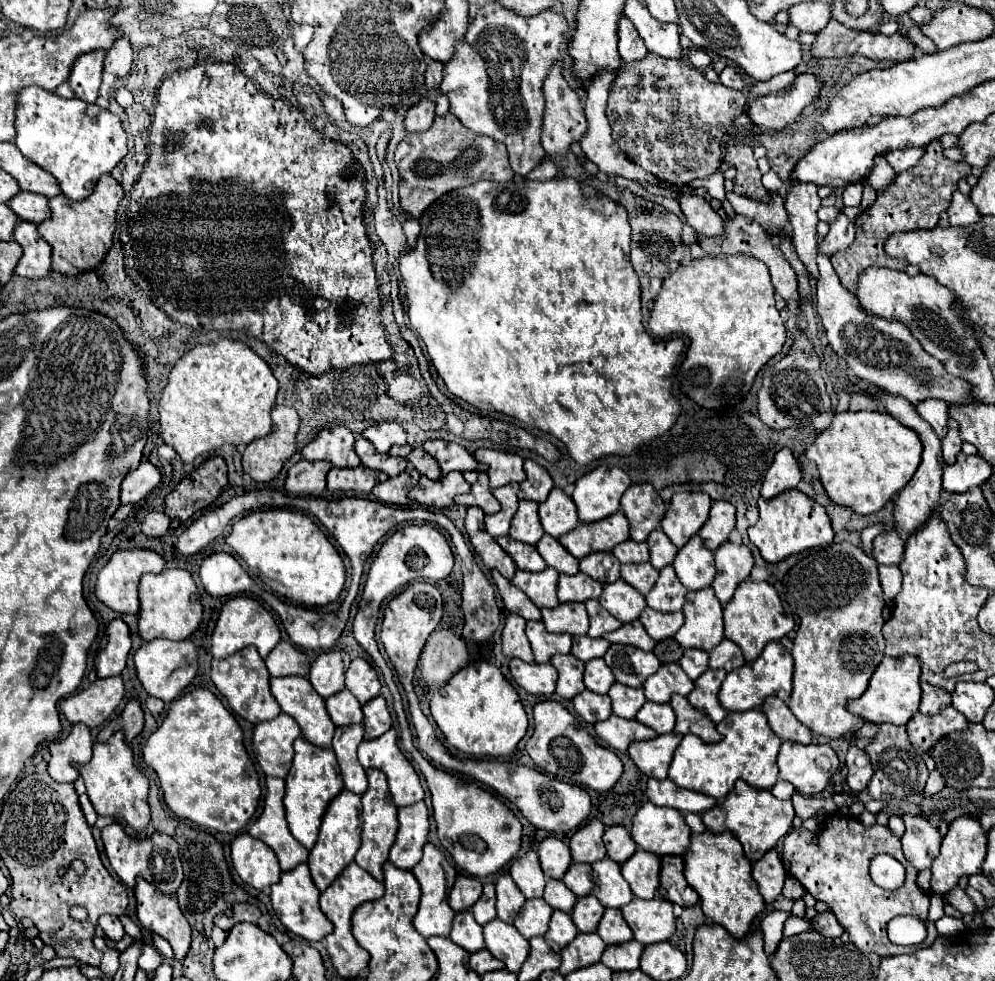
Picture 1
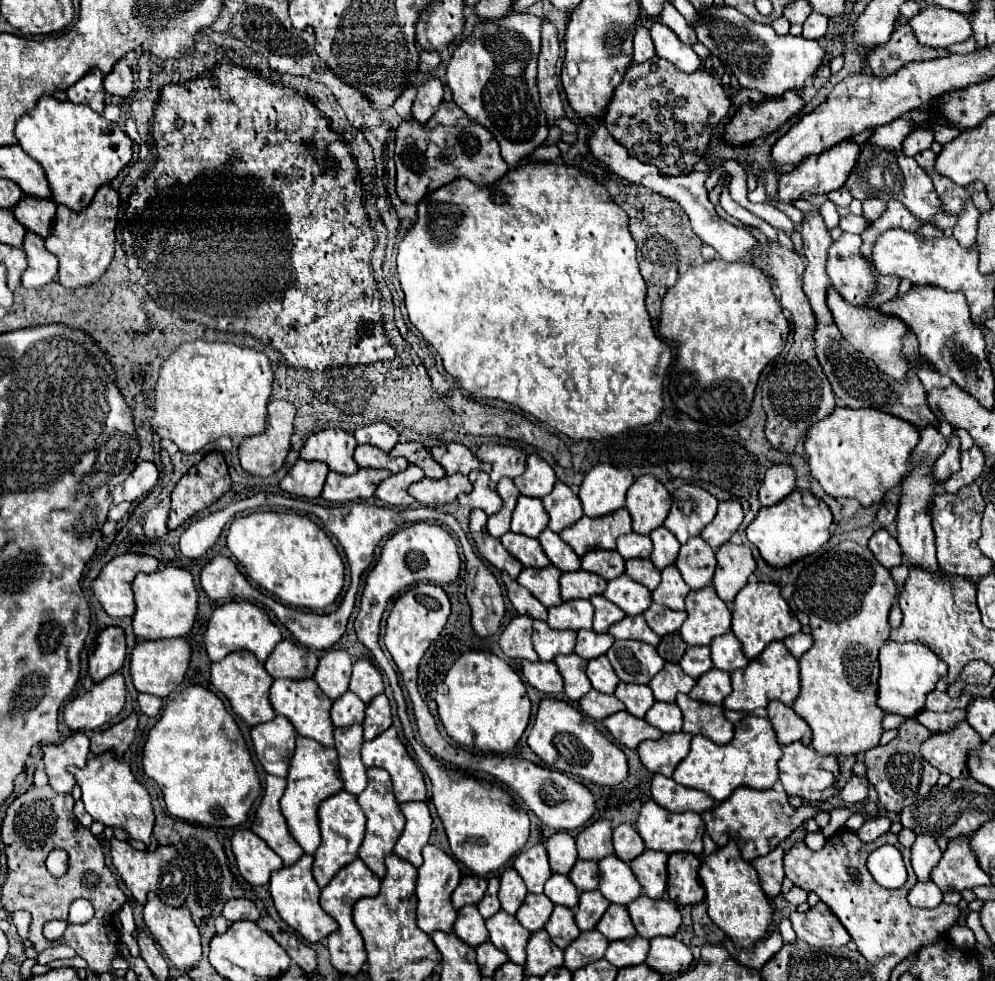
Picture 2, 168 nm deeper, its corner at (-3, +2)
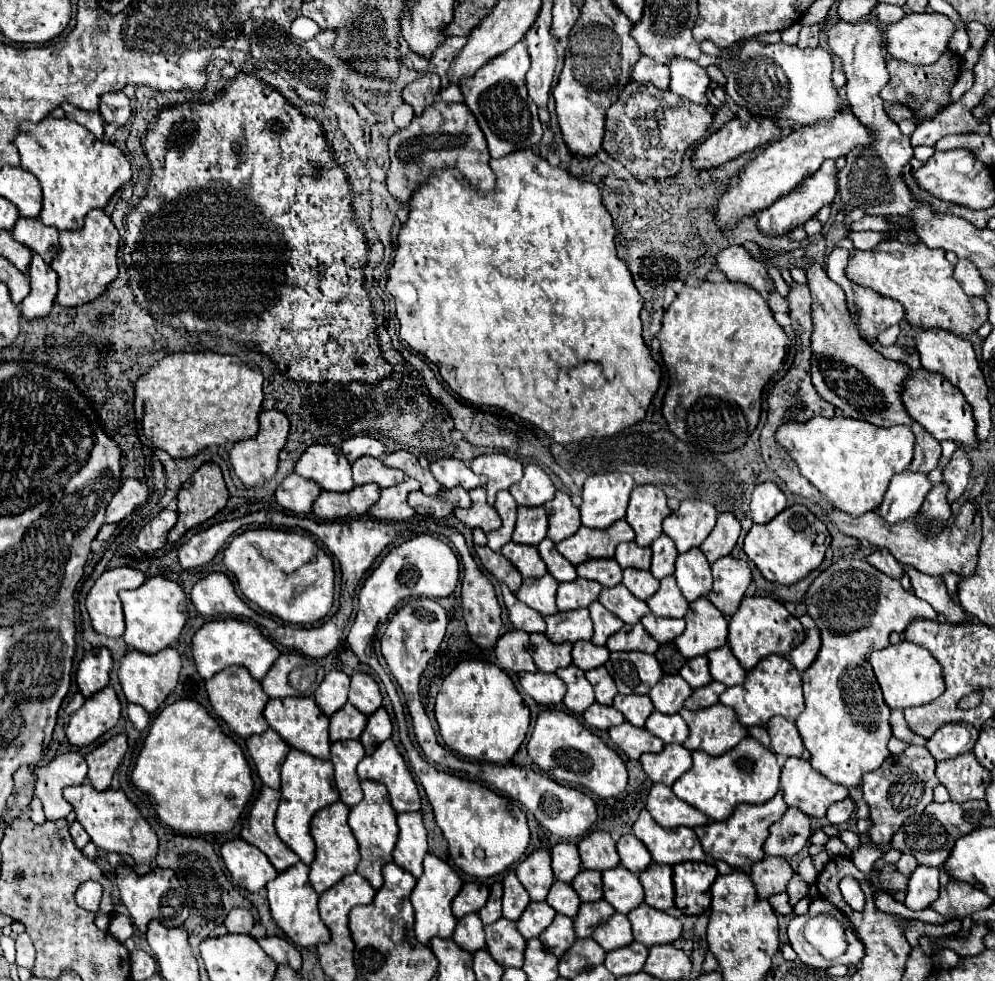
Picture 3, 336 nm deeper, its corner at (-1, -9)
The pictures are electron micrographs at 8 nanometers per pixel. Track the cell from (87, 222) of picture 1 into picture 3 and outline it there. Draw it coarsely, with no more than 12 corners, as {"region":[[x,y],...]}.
{"region":[[103,210],[59,232],[57,304],[97,300],[117,278],[119,232]]}

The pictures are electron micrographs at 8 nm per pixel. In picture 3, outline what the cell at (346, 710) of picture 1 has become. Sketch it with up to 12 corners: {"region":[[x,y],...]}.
{"region":[[345,704],[331,716],[331,742],[359,738],[367,716]]}

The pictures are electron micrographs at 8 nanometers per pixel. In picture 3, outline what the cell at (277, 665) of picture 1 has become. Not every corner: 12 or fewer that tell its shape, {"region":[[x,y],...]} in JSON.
{"region":[[283,654],[263,678],[269,698],[301,696],[289,672],[301,666],[297,654]]}

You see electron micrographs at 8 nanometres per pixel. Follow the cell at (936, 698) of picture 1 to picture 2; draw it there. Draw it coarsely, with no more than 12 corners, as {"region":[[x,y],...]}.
{"region":[[925,709],[917,715],[929,731],[947,731],[965,719],[961,709],[949,713]]}

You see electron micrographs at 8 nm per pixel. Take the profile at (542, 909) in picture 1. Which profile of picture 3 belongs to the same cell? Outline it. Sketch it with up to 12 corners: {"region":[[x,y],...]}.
{"region":[[531,902],[517,920],[529,940],[555,918],[547,902]]}

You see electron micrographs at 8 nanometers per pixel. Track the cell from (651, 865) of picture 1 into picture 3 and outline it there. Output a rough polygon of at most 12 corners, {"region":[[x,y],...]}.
{"region":[[655,862],[639,874],[645,902],[667,912],[675,906],[673,868]]}

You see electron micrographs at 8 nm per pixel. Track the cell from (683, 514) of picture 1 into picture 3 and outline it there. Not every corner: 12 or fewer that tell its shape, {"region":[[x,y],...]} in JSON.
{"region":[[685,500],[663,522],[679,552],[703,544],[717,510]]}

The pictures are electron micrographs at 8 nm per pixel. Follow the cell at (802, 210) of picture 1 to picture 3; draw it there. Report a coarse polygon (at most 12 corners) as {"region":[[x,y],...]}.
{"region":[[807,270],[813,386],[849,418],[911,426],[909,470],[929,474],[941,446],[909,418],[911,368],[859,336],[843,290]]}

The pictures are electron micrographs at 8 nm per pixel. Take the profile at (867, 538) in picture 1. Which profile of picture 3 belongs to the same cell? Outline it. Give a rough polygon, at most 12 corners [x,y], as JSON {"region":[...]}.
{"region":[[905,470],[879,506],[887,524],[915,518],[931,482]]}

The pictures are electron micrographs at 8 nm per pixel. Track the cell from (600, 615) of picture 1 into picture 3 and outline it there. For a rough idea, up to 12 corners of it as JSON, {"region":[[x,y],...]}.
{"region":[[599,602],[589,606],[595,634],[591,642],[605,646],[623,622]]}

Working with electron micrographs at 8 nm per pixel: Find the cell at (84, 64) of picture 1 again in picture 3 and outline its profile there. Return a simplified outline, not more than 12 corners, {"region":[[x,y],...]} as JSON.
{"region":[[61,104],[65,118],[85,126],[97,140],[103,140],[99,112],[87,112]]}

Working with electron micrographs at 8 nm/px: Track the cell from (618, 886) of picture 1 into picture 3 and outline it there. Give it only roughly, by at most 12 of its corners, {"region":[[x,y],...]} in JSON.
{"region":[[603,872],[603,898],[627,914],[643,902],[637,874]]}

